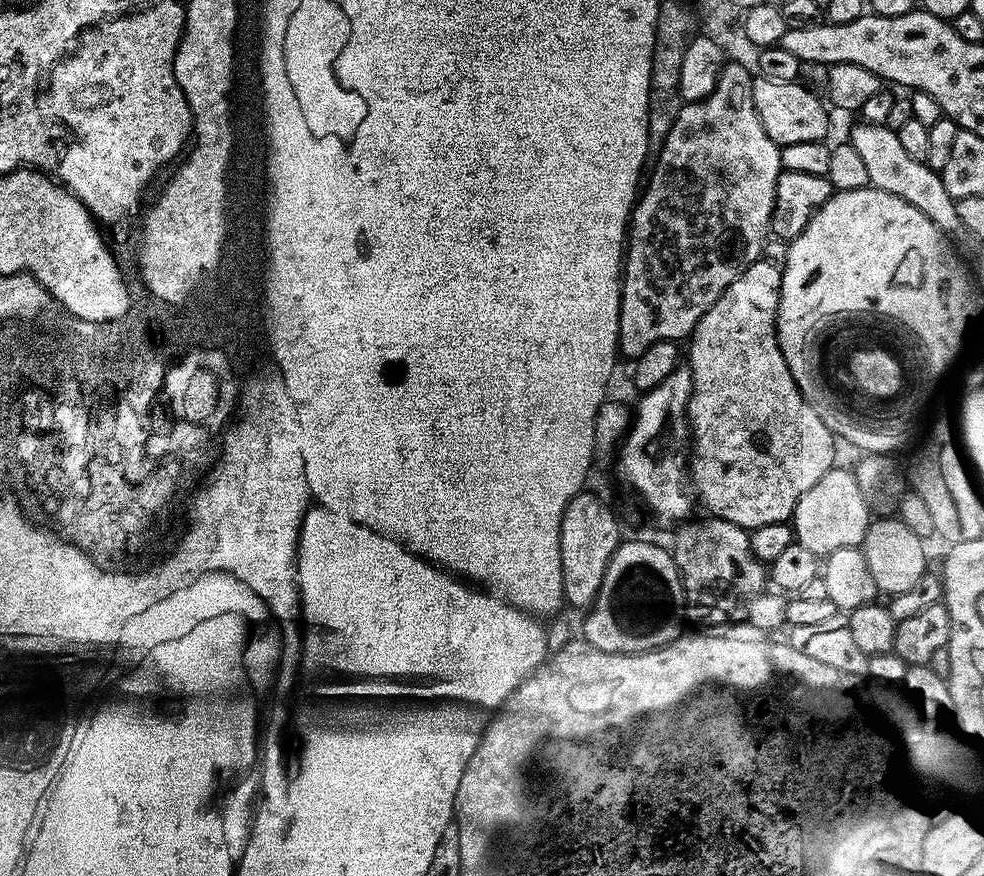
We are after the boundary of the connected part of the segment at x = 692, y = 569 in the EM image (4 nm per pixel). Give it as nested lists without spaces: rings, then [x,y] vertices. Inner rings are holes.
[[[715,518],[708,520],[689,519],[675,529],[676,548],[674,555],[680,565],[680,580],[684,583],[684,615],[696,624],[705,624],[705,629],[720,630],[723,624],[728,624],[736,615],[741,615],[742,609],[752,597],[765,591],[766,566],[754,554],[752,537],[749,529],[734,526],[734,522],[726,522]]]

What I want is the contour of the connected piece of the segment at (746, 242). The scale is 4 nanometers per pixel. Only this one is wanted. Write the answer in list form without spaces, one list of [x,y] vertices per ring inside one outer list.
[[[728,62],[721,70],[717,86],[707,98],[702,101],[685,103],[681,107],[678,118],[670,130],[670,134],[659,147],[660,158],[656,162],[656,170],[652,174],[652,182],[648,189],[643,189],[638,203],[632,209],[628,238],[626,241],[626,259],[622,273],[622,291],[620,293],[620,347],[629,358],[641,356],[654,342],[663,340],[675,340],[677,342],[691,337],[696,324],[718,302],[718,298],[727,288],[732,285],[742,273],[745,272],[754,261],[761,259],[764,243],[770,239],[772,227],[772,211],[775,206],[775,190],[782,171],[780,167],[781,145],[775,144],[766,134],[762,122],[758,118],[758,110],[754,106],[754,94],[752,93],[753,73],[747,72],[742,66]]]

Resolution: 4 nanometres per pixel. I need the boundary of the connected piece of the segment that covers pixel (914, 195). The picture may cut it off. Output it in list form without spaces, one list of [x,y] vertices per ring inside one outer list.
[[[856,122],[850,142],[864,160],[866,170],[870,173],[868,183],[871,187],[910,202],[910,206],[922,210],[922,214],[926,214],[926,218],[930,218],[930,222],[934,222],[944,232],[952,234],[960,228],[956,201],[950,194],[946,194],[946,186],[940,174],[929,168],[925,161],[910,158],[902,142],[898,142],[896,130],[888,128],[886,124]]]

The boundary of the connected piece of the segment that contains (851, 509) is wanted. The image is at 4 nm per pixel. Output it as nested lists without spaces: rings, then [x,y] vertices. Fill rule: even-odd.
[[[841,466],[832,467],[802,498],[792,511],[791,526],[795,543],[806,546],[818,558],[829,556],[834,550],[843,548],[860,548],[868,533],[870,513],[858,490],[855,471],[848,472]]]

